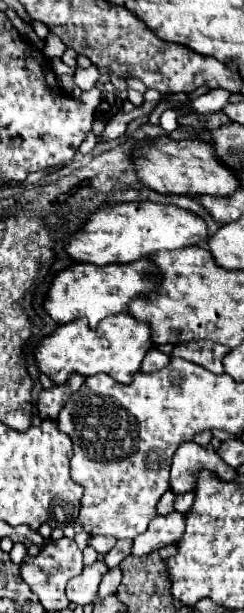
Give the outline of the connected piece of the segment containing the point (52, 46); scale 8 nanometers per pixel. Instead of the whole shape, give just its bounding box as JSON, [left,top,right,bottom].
[43,33,67,59]

